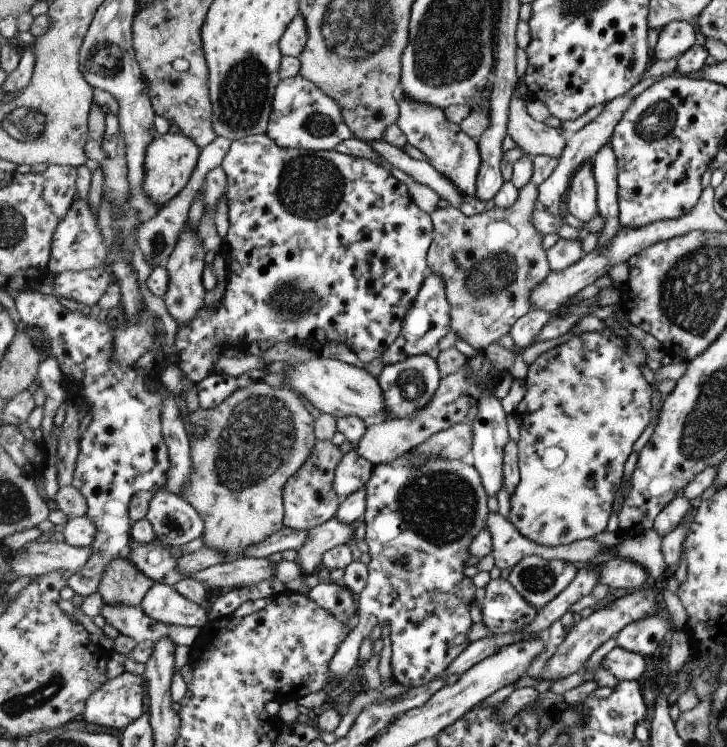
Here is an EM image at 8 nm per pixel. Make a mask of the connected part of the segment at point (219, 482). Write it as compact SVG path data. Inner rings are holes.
M255 382L247 388L239 388L223 404L213 409L197 408L189 413L189 436L193 468L183 488L182 497L193 505L205 521L201 539L207 548L215 548L225 554L225 563L245 557L245 550L253 544L261 544L285 527L284 488L308 462L315 448L316 418L303 404L301 395L289 387L277 388ZM197 428L205 428L205 436L197 434Z

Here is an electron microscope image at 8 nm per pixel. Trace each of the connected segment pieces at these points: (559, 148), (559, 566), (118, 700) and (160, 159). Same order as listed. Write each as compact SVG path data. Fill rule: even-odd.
M515 90L515 96L511 98L511 108L509 108L509 135L512 140L523 150L525 150L533 158L539 155L553 156L555 158L561 158L563 150L565 150L565 144L568 135L562 133L556 128L550 127L547 123L536 121L530 114L527 108L528 101L523 101L521 98L517 97Z
M531 555L512 568L508 581L529 604L542 609L559 597L579 572L579 568L572 562Z
M124 671L109 679L94 695L89 697L83 719L97 726L125 730L131 722L143 716L147 681L140 675Z
M167 132L157 134L155 140L147 148L145 156L146 184L145 192L147 196L157 202L159 206L164 207L169 204L185 187L188 186L195 168L197 168L202 147L195 140L178 132Z

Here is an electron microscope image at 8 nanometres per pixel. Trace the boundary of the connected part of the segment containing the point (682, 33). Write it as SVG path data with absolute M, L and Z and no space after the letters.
M675 21L659 32L658 42L653 50L653 57L659 60L679 58L695 44L697 32L687 21Z

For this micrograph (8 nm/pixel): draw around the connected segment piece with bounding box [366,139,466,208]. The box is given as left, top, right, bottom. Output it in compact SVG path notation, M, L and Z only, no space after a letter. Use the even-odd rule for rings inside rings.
M373 140L367 142L374 151L386 159L391 165L397 166L399 170L414 178L419 184L428 186L438 192L441 198L445 198L452 207L461 208L465 202L465 194L457 190L457 186L443 176L441 172L429 161L419 161L411 158L407 152L386 142L386 140Z

